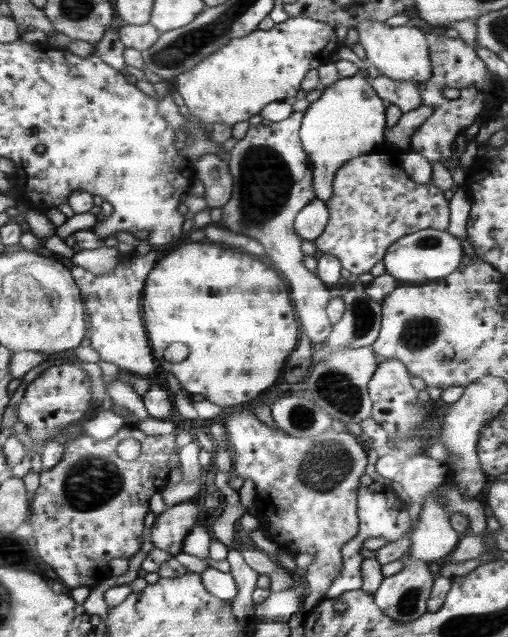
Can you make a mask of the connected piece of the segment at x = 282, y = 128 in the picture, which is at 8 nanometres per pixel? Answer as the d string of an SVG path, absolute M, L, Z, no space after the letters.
M294 111L290 117L283 119L283 121L272 122L267 126L261 123L257 126L251 125L245 137L237 141L231 151L232 157L228 160L234 182L233 197L225 206L221 207L223 213L220 221L225 225L224 229L252 237L263 245L266 260L270 261L291 284L291 295L295 298L295 307L299 323L302 323L303 326L303 333L313 343L323 344L333 329L333 324L325 313L325 307L328 306L327 303L330 303L331 295L329 295L329 289L322 282L322 279L301 265L301 259L304 257L301 253L302 237L299 237L294 230L294 221L299 211L316 199L313 188L313 164L303 151L299 139L303 118L303 111Z

